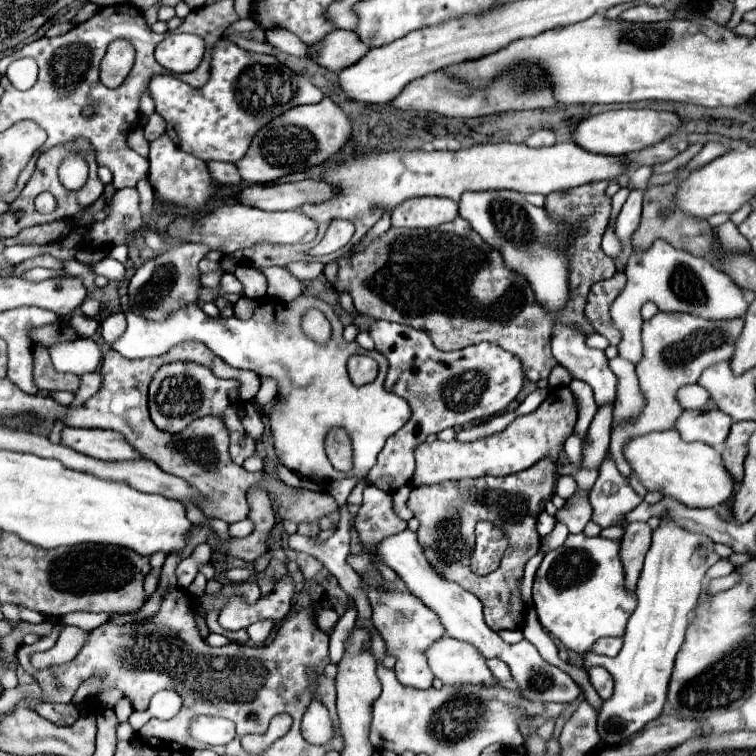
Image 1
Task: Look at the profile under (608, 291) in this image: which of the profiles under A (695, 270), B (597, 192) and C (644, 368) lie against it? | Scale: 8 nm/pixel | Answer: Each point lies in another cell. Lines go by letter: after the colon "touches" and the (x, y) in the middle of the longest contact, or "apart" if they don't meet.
A: touches (611, 306)
B: touches (586, 300)
C: apart

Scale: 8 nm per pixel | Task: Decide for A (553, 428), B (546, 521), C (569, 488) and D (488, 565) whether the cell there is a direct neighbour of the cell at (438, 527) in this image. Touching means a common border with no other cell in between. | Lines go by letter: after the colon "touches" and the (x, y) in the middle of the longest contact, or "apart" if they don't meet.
A: touches (486, 475)
B: touches (536, 523)
C: touches (555, 484)
D: touches (474, 546)

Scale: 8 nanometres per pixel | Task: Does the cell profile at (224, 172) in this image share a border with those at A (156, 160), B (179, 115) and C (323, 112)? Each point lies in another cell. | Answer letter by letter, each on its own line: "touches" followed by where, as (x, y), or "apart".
A: touches (210, 175)
B: touches (220, 161)
C: touches (238, 172)

